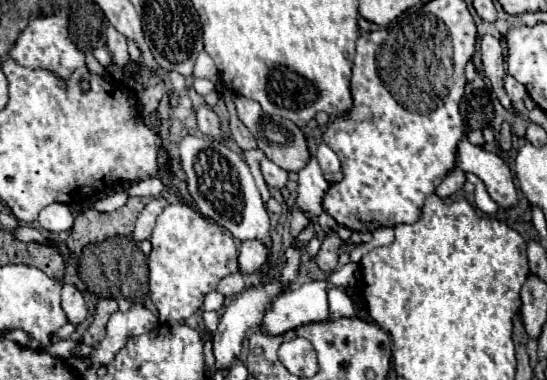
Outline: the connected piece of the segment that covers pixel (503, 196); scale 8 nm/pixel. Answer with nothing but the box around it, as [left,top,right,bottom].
[456,136,518,208]

